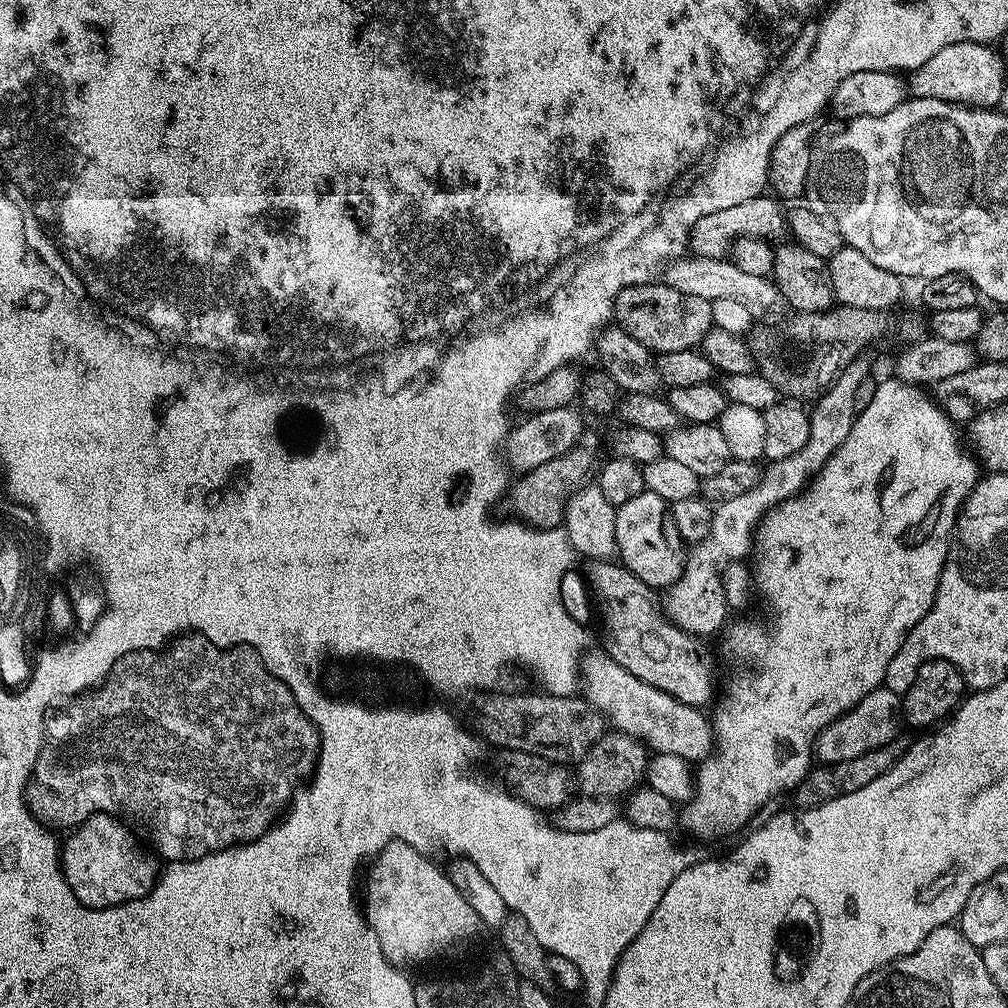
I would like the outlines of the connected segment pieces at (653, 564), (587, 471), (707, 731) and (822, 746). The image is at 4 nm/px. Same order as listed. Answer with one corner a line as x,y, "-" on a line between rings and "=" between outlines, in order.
645,490
638,498
619,505
614,522
616,550
618,560
628,568
646,586
653,590
666,590
678,578
684,569
686,545
672,517
672,509
667,500
658,498
658,494
=
584,447
572,448
566,454
550,462
542,462
542,466
513,479
506,493
506,504
512,507
511,515
534,528
557,527
563,521
568,500
589,483
597,471
598,460
592,457
590,449
=
607,651
587,653
580,661
580,674
583,699
597,708
615,731
633,736
653,753
674,754
689,762
703,762
713,755
714,733
701,709
670,698
670,694
642,682
642,678
634,678
=
883,686
874,689
862,698
846,714
842,714
830,726
826,726
816,739
814,756
821,765
850,762
858,754
876,752
879,748
893,743
896,731
902,728
902,700
897,693

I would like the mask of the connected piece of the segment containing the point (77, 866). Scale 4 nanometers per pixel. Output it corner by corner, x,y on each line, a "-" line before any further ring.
95,812
71,829
67,836
68,841
65,839
60,849
60,868
64,871
70,890
74,890
74,898
78,898
78,902
82,902
86,908
118,906
147,896
152,891
152,886
158,879
158,867
144,853
145,845
138,839
137,833
123,820
107,816
105,812

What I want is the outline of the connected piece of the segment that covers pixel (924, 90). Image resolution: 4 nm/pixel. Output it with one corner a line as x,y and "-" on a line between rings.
954,42
954,46
942,46
930,62
922,62
922,66
912,69
911,95
951,104
966,104
969,108
995,109
1002,98
1006,80
1004,60
992,48
995,47
988,42

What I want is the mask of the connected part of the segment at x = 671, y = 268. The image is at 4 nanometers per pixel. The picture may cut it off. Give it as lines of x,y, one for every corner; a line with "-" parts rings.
689,255
687,258
673,260
665,267
662,280
674,290
682,290
682,294
694,294
698,298
706,298
711,301
718,298
731,298
733,302
742,302
742,306
746,306
746,310
750,310
754,318
768,316
771,312
785,307
780,291
769,277
746,274
738,270
736,263
728,258
715,260

